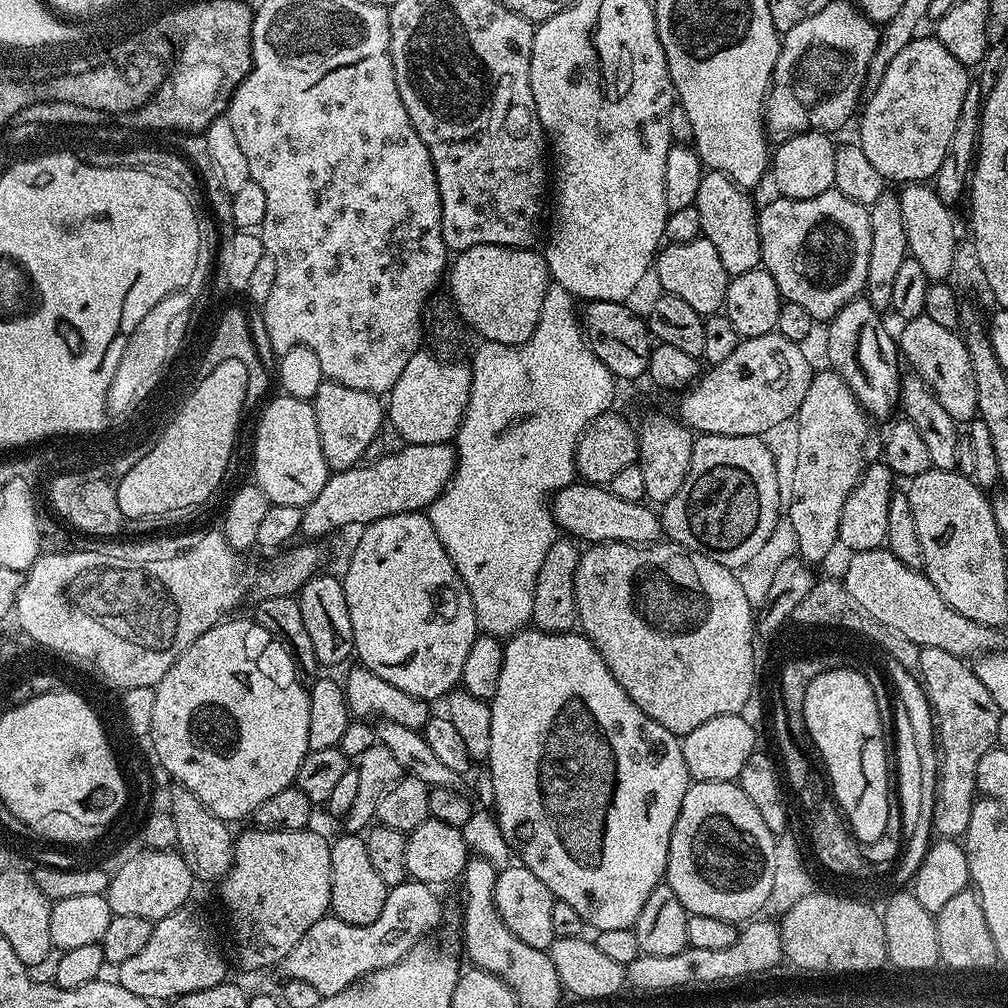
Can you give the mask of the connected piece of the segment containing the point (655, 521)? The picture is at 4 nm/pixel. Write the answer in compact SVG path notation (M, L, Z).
M587 482L567 484L551 497L550 507L557 529L564 531L565 528L568 531L565 533L569 537L580 542L650 544L662 532L659 515L647 503L625 502L623 498L618 498L618 494L599 484Z

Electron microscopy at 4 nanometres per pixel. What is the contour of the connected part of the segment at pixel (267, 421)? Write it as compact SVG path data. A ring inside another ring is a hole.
M277 394L263 405L260 425L255 425L256 453L252 464L256 467L254 483L268 495L272 504L298 506L303 509L326 486L330 469L322 454L322 442L318 438L318 422L307 400Z

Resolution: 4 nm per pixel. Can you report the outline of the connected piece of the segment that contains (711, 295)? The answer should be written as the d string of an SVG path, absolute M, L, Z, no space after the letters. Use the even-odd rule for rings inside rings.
M701 238L681 244L665 243L657 251L654 269L661 279L663 291L682 298L682 302L698 310L700 316L715 316L723 309L730 277L726 266L722 266L722 258L718 258L718 250L714 250L714 242Z

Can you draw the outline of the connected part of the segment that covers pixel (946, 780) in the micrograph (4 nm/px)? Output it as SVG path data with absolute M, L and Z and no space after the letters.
M921 648L918 666L918 679L924 688L925 696L932 707L932 717L935 720L935 731L938 733L939 781L936 789L932 826L935 835L940 838L960 838L970 826L970 814L978 799L976 786L976 771L982 754L993 747L994 732L1000 721L1000 707L990 698L990 690L982 686L975 667L967 659L946 654L946 650L937 648Z

